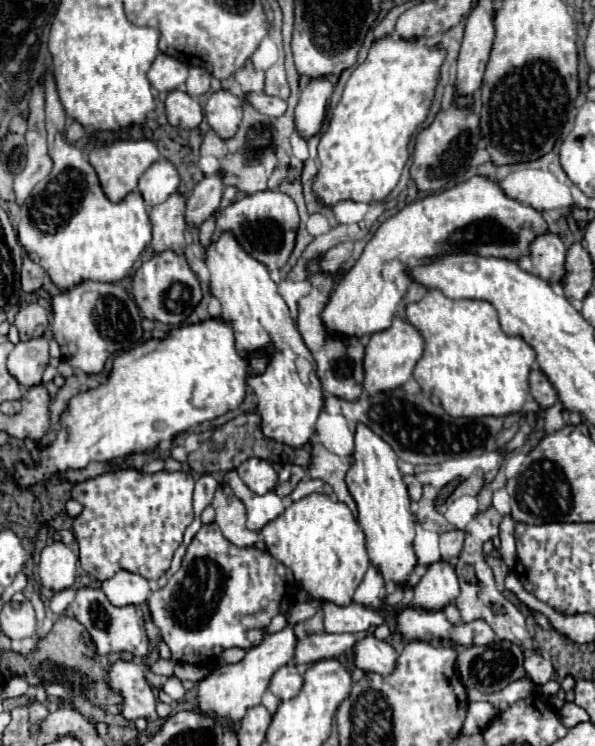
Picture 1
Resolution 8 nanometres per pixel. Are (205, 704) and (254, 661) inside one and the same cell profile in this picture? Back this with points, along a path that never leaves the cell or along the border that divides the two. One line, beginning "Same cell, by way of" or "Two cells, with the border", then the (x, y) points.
Same cell, by way of (233, 680)

